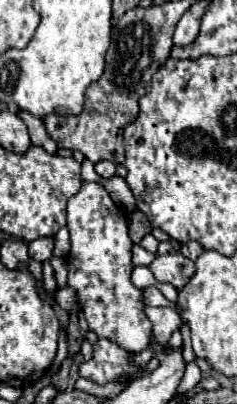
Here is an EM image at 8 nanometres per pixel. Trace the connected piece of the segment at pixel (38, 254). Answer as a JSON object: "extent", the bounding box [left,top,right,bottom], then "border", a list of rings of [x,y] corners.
{"extent":[29,238,53,262],"border":[[[37,238],[29,244],[29,256],[33,260],[45,262],[51,258],[51,252],[53,252],[53,238]]]}

